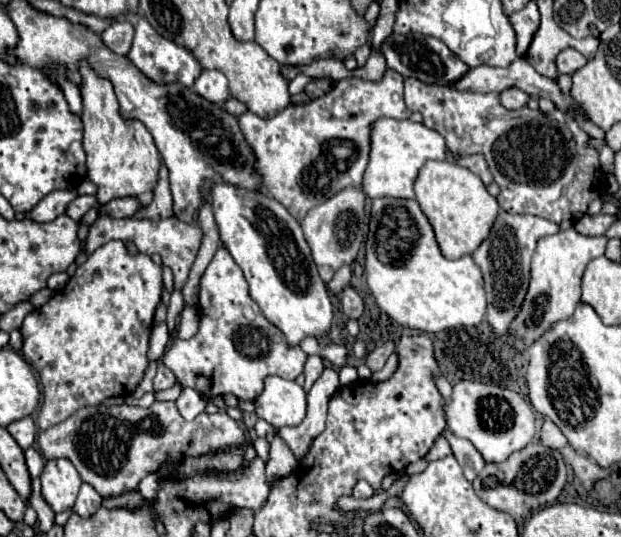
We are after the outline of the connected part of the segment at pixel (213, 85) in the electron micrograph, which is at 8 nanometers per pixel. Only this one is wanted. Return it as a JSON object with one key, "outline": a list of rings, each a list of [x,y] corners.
{"outline":[[[203,70],[193,84],[193,90],[213,104],[221,104],[229,98],[227,78],[219,70]]]}

